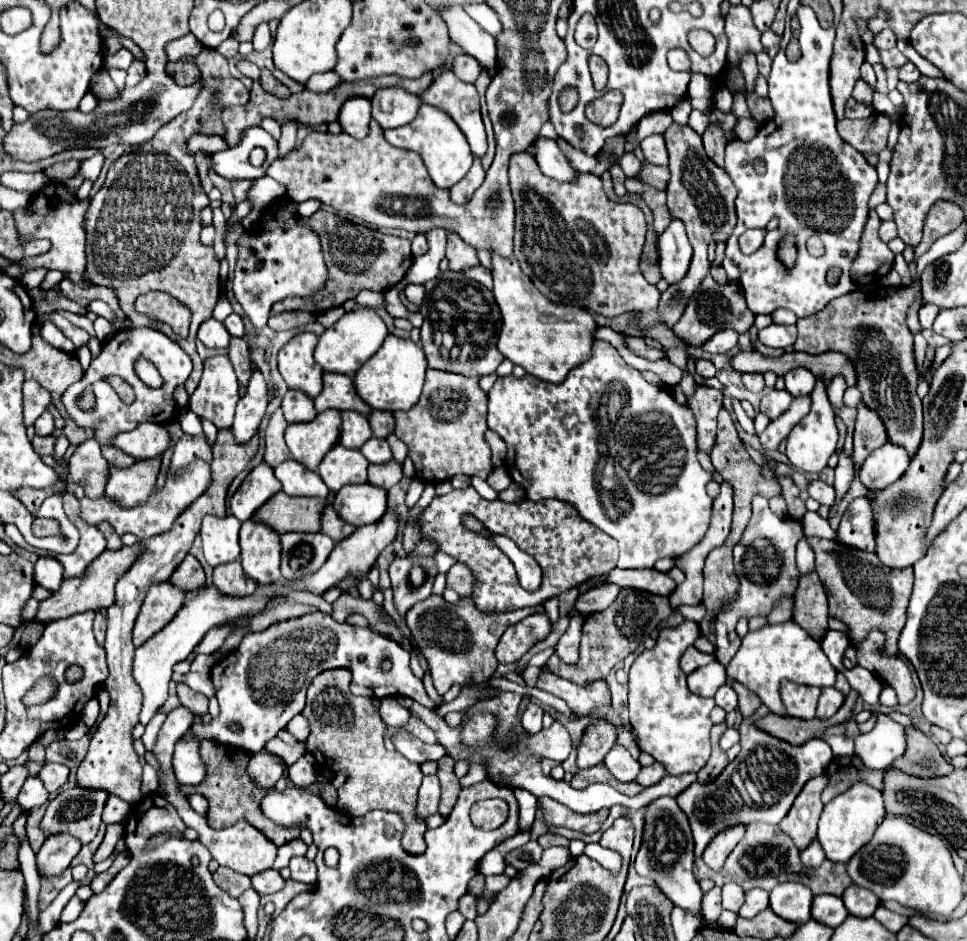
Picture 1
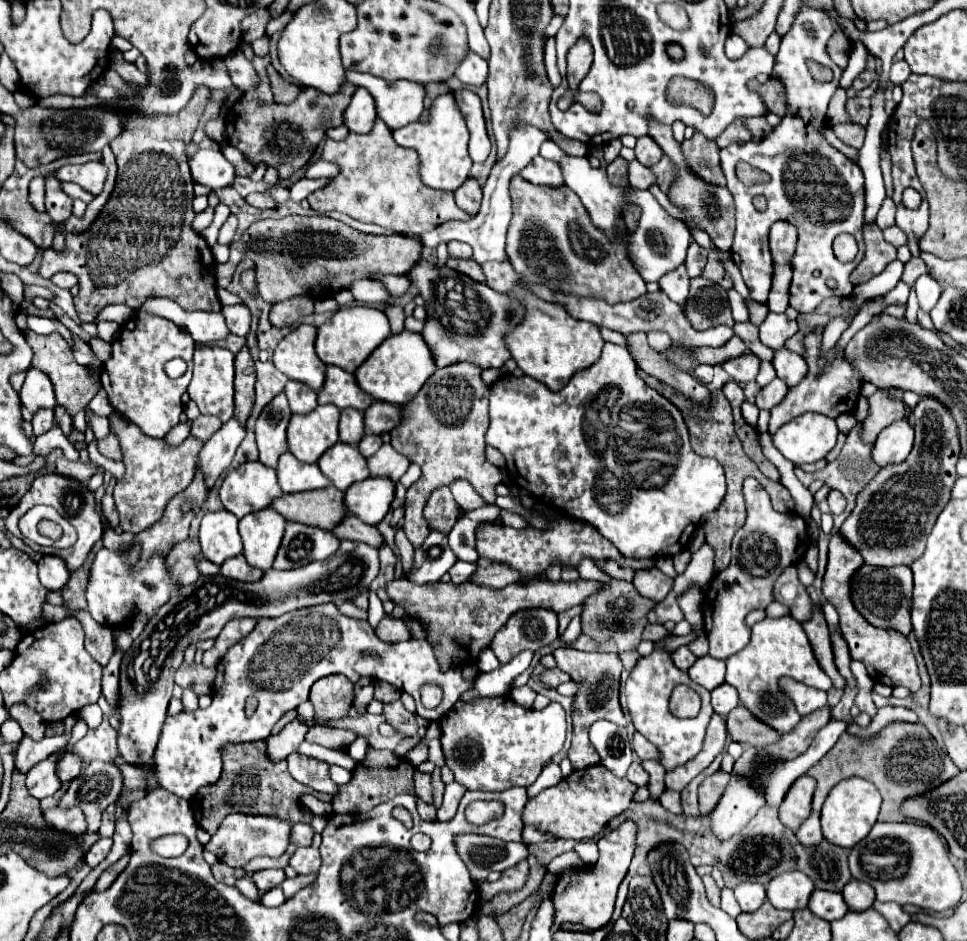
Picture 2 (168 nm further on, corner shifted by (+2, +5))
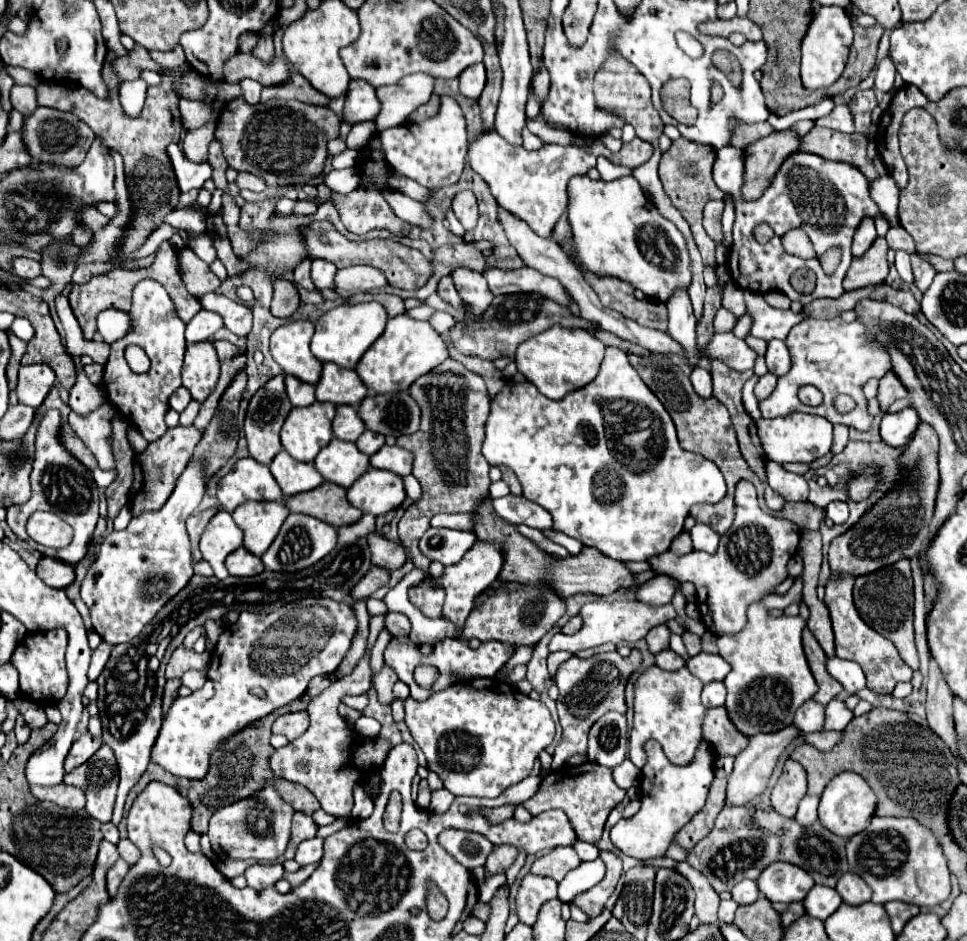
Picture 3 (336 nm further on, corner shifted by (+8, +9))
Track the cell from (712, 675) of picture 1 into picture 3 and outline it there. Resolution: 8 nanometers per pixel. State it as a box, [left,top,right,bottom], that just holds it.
[687,652,731,684]

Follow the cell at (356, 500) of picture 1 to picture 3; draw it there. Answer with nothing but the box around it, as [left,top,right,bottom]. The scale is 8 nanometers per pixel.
[347,468,405,516]

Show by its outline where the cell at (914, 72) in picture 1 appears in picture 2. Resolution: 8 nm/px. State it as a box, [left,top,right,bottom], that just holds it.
[889,60,911,86]

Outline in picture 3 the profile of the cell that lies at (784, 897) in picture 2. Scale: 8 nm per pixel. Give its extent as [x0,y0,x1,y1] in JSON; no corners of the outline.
[757,862,815,904]

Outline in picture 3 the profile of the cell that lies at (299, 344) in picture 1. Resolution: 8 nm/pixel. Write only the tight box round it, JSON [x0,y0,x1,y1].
[271,320,323,384]

